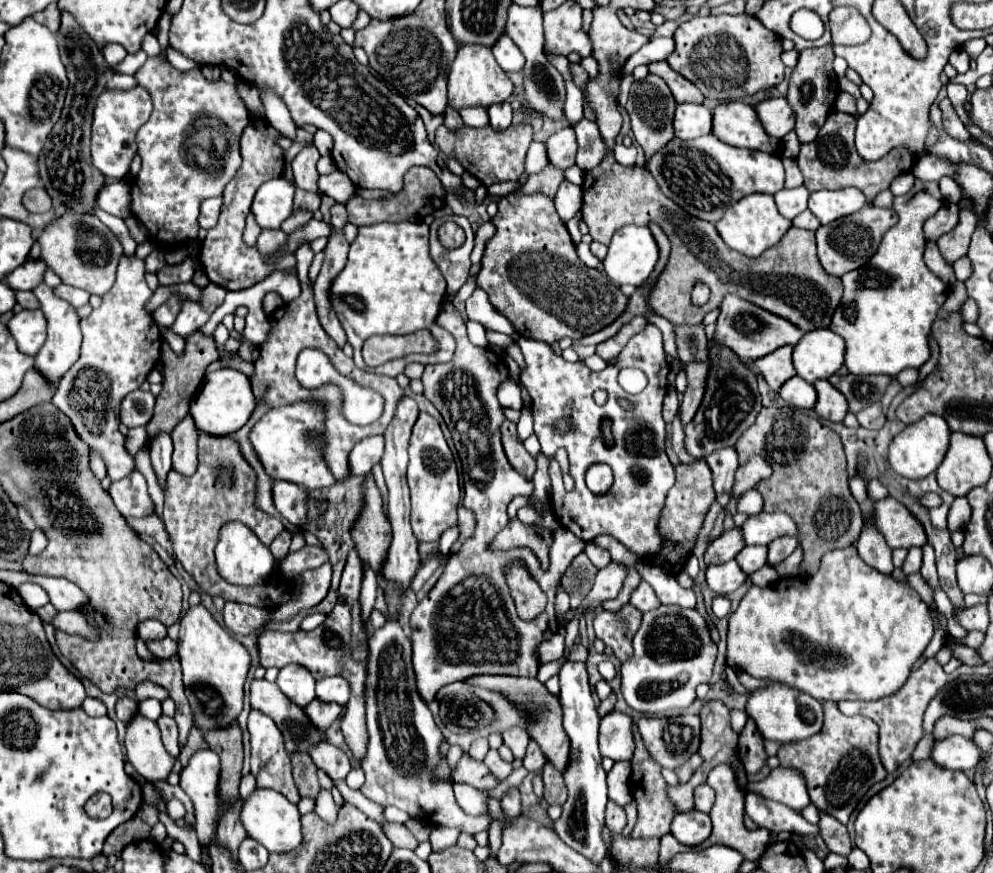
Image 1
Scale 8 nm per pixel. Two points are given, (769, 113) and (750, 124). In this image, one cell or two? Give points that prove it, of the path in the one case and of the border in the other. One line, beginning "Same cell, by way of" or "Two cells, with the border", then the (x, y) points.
Two cells, with the border (754, 107), (764, 126), (764, 131), (771, 138), (780, 141)

